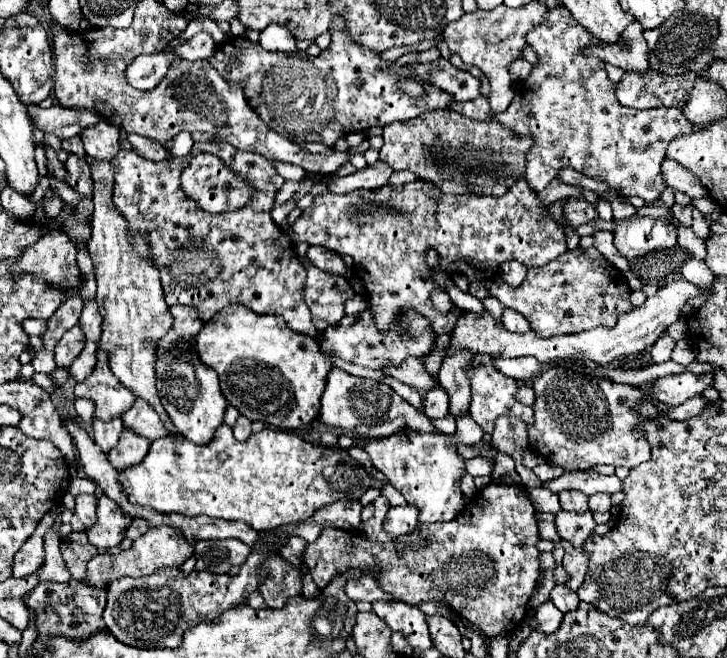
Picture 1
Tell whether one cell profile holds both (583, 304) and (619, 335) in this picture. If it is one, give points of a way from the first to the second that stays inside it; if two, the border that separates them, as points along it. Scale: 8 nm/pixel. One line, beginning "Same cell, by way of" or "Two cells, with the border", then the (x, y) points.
Two cells, with the border (532, 330), (541, 337), (553, 337), (553, 335), (580, 333), (581, 331), (594, 329), (598, 326), (613, 328), (617, 324), (618, 318), (633, 308)

